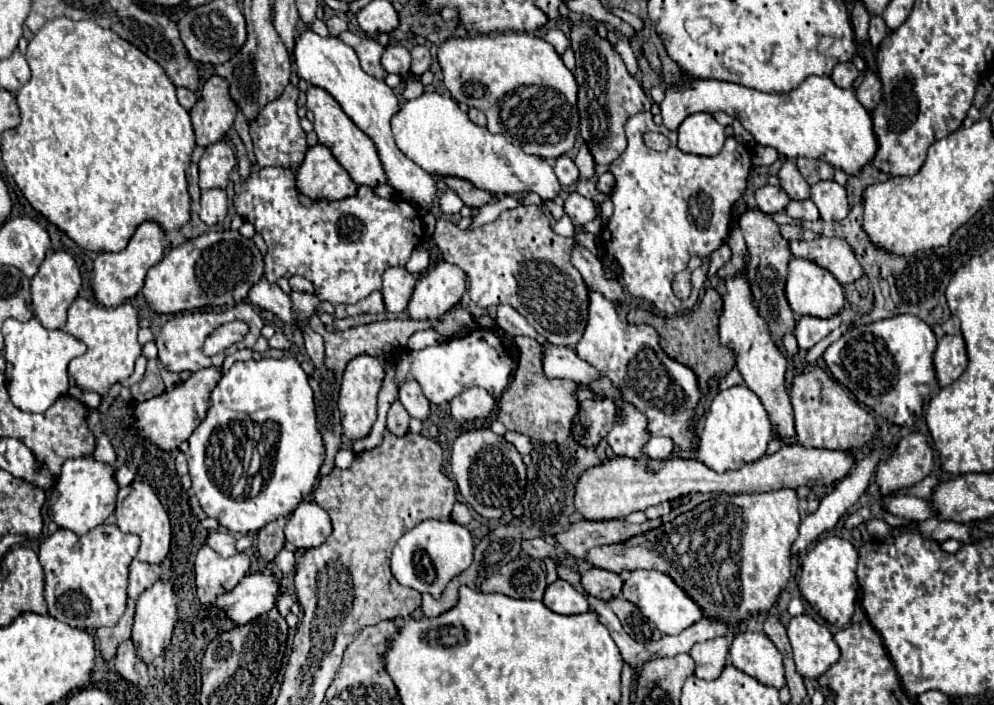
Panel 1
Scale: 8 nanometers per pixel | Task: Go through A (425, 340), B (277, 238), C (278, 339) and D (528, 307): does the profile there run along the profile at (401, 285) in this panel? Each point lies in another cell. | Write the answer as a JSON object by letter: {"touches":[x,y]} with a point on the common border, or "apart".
{"A":"apart","B":{"touches":[385,270]},"C":"apart","D":"apart"}

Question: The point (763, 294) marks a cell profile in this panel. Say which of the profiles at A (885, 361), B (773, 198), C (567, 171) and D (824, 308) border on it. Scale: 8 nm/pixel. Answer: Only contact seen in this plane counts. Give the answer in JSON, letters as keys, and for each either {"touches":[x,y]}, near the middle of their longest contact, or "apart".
{"A":"apart","B":{"touches":[761,210]},"C":"apart","D":{"touches":[784,289]}}

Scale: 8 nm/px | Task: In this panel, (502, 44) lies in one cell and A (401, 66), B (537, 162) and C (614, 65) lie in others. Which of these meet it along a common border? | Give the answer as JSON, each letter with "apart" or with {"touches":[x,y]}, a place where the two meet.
{"A":"apart","B":{"touches":[517,145]},"C":{"touches":[576,103]}}

